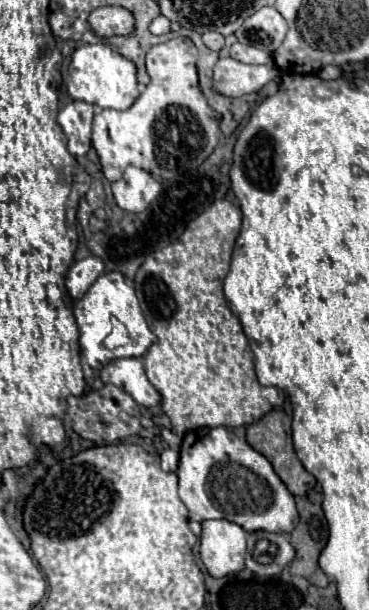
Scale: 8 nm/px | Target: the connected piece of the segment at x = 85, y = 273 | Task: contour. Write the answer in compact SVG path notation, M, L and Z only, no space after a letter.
M88 256L84 260L74 262L66 274L66 288L70 296L80 298L102 272L104 272L104 262L98 256Z

